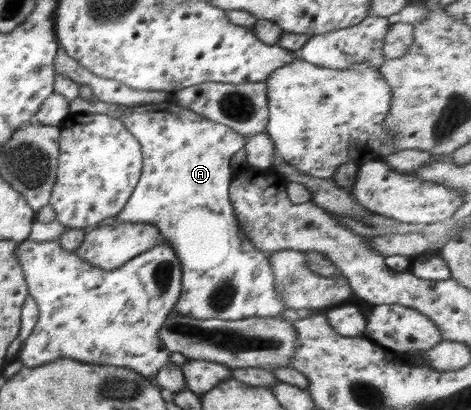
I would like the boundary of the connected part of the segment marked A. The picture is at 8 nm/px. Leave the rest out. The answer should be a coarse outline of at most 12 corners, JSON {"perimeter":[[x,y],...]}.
{"perimeter":[[126,105],[141,176],[118,215],[182,265],[174,312],[282,318],[228,193],[244,134]]}

